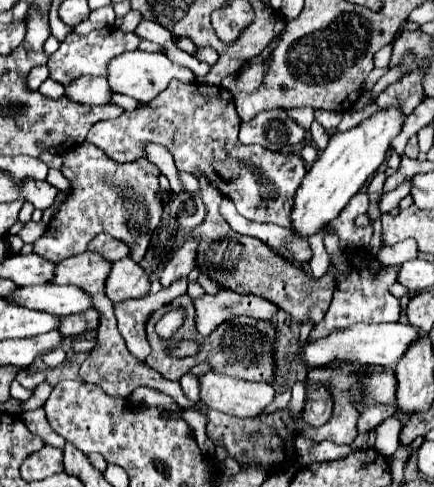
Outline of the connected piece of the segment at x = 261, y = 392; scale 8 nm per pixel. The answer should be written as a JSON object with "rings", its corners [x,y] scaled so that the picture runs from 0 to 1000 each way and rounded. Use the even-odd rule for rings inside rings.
{"rings":[[[514,766],[459,770],[459,823],[541,856],[597,856],[629,823],[634,803],[615,786],[578,786]]]}

